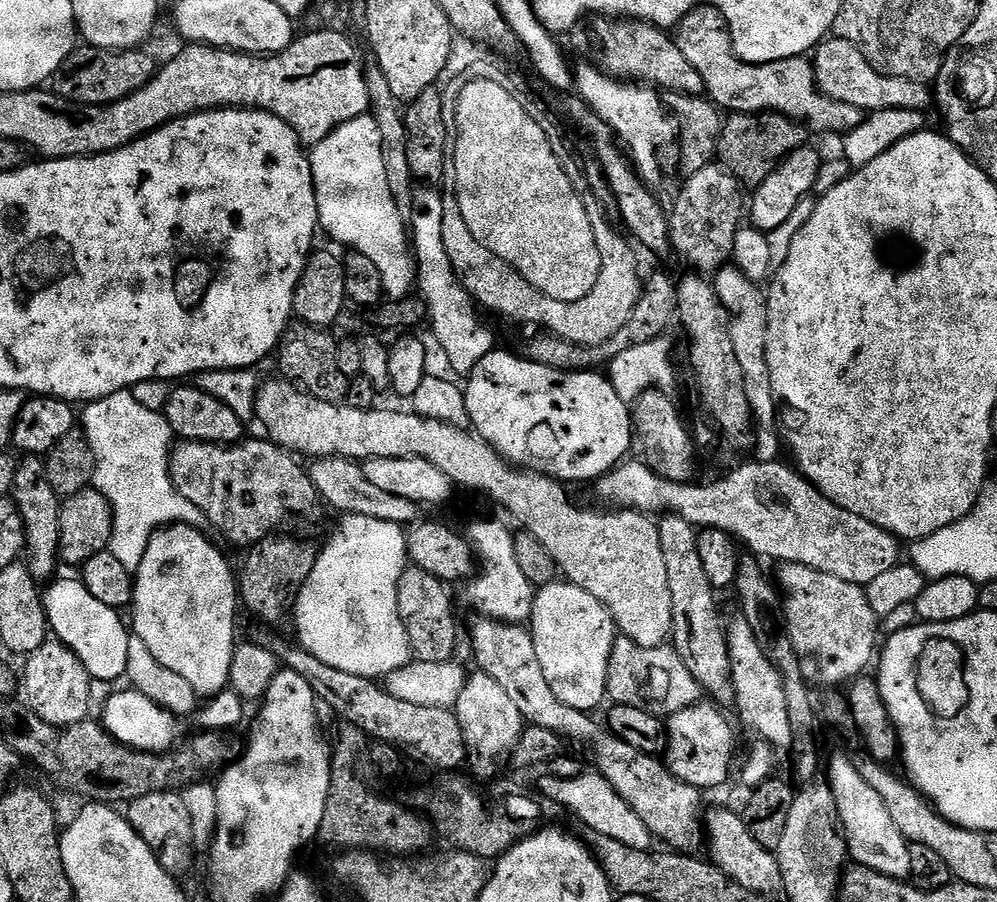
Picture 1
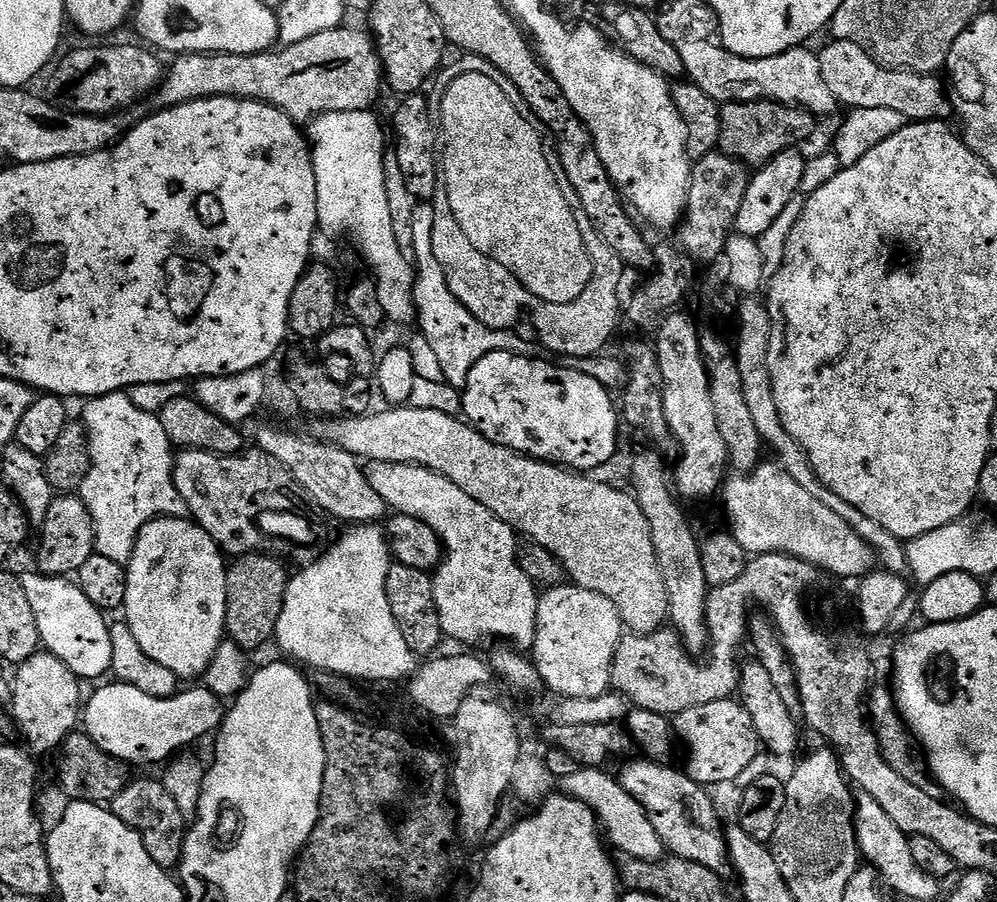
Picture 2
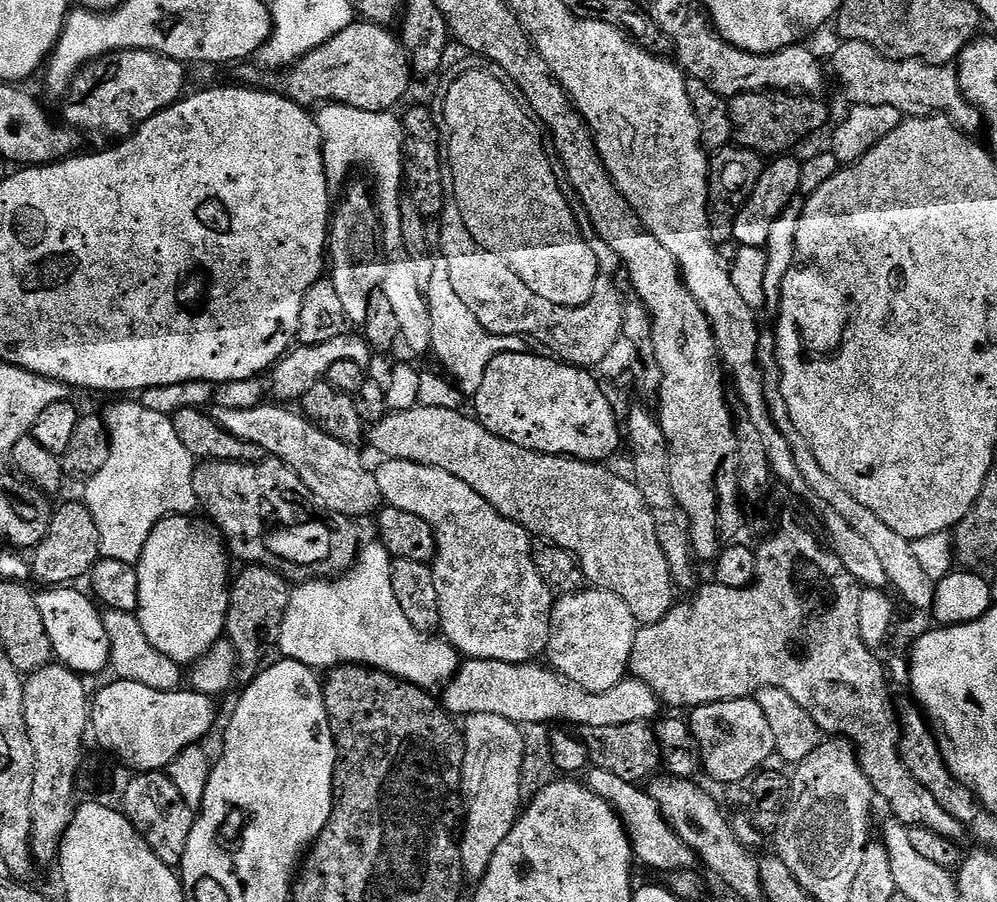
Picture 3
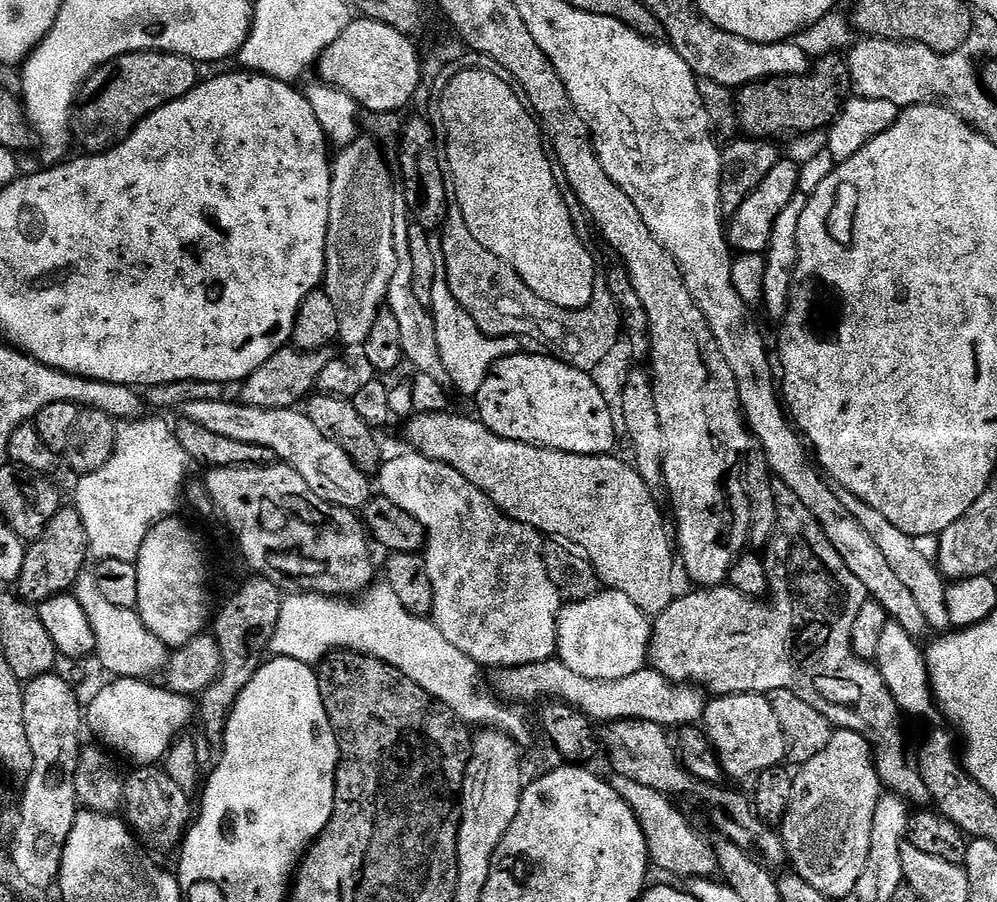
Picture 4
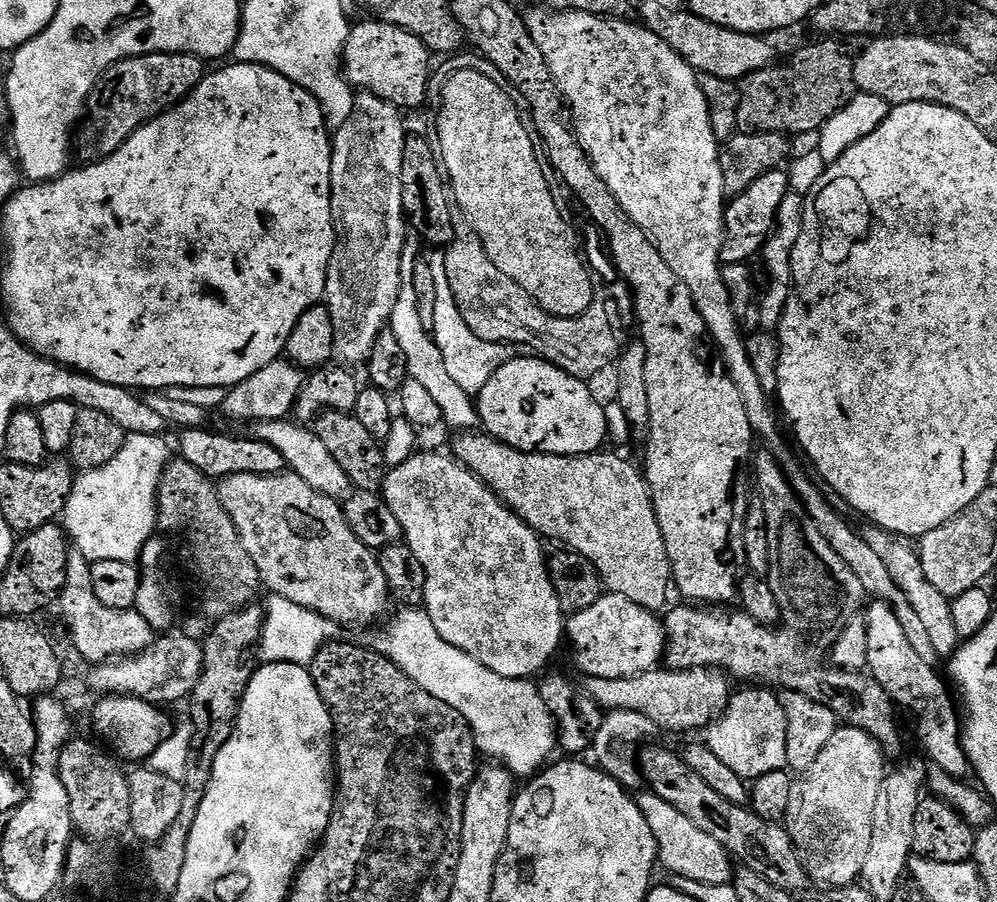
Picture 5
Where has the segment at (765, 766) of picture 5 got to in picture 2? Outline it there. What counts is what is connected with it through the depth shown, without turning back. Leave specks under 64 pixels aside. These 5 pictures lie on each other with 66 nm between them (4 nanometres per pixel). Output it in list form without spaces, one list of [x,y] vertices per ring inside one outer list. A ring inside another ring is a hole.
[[[736,698],[706,702],[706,706],[682,710],[674,717],[674,729],[679,743],[684,743],[688,751],[686,771],[689,778],[705,786],[728,784],[738,779],[755,762],[756,755],[762,752],[754,722]]]

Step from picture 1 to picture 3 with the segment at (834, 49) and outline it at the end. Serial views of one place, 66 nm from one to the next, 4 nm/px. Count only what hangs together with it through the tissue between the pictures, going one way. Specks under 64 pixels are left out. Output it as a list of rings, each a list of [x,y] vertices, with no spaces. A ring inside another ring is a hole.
[[[845,40],[837,45],[832,68],[849,105],[894,106],[894,110],[909,117],[943,114],[965,134],[981,131],[980,112],[960,93],[960,79],[956,77],[955,67],[884,56],[861,40]]]

